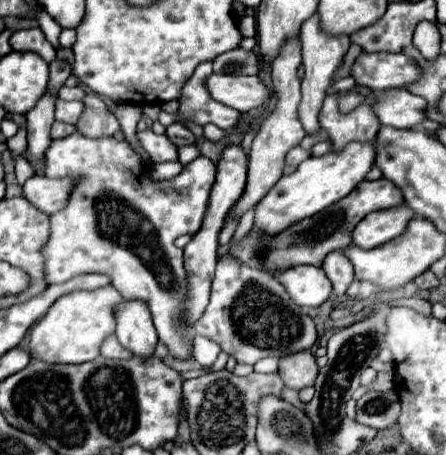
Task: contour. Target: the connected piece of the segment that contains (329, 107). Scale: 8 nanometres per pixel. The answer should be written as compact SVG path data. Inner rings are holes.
M337 94L325 98L319 112L319 124L329 134L335 152L343 150L349 142L373 142L381 128L381 122L373 116L369 104L363 104L349 114L341 114L337 108Z

